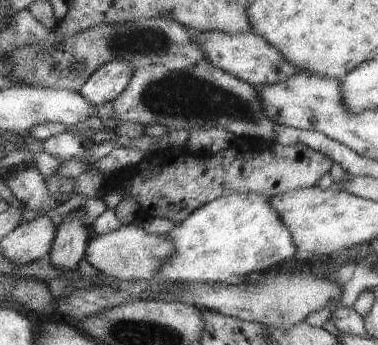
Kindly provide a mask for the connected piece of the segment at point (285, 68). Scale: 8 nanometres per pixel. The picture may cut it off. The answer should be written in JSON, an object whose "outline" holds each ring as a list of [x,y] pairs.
{"outline":[[[202,30],[196,37],[196,43],[204,51],[204,59],[209,64],[221,68],[237,79],[246,81],[257,88],[279,83],[289,76],[303,72],[289,63],[278,48],[267,43],[265,39],[253,31],[230,34],[219,30]]]}

